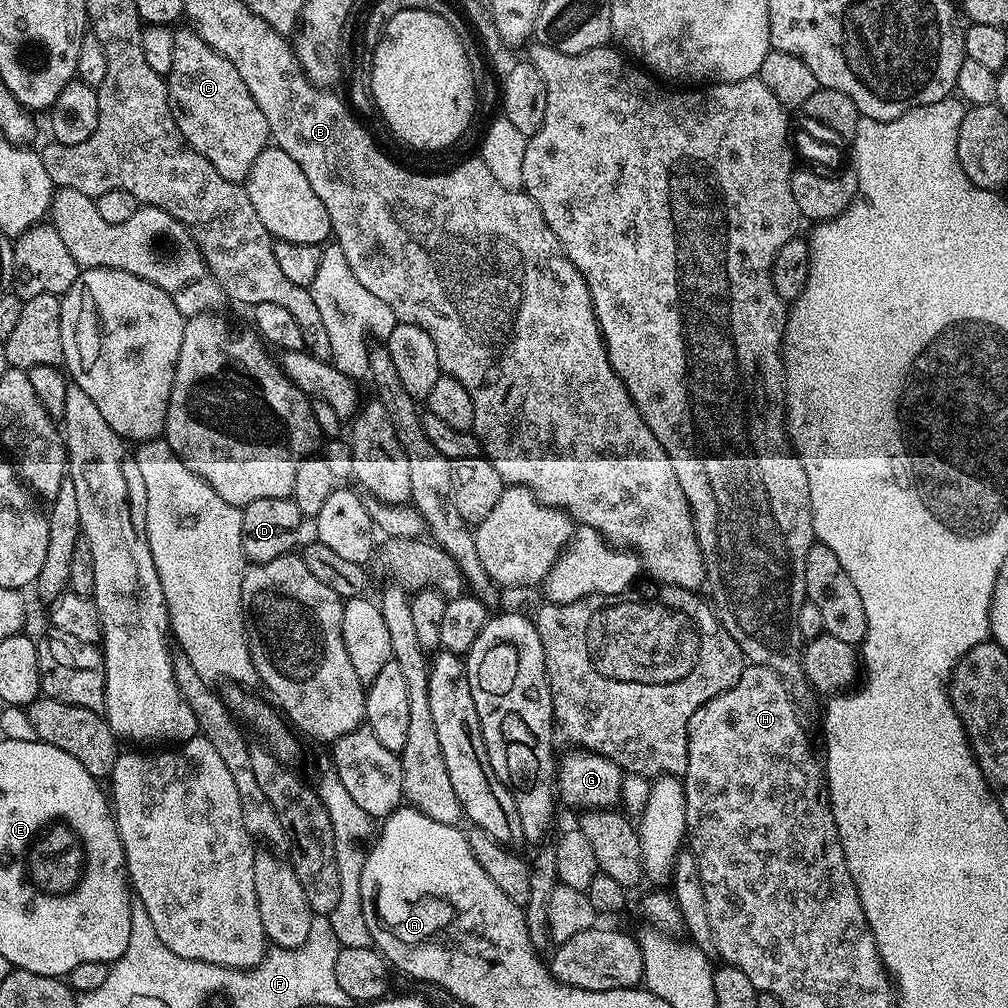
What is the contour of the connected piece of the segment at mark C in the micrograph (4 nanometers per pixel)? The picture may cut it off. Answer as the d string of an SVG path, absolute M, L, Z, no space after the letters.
M190 26L177 27L174 31L174 62L170 65L166 77L168 85L168 101L176 119L178 130L191 148L198 150L222 178L243 185L248 179L250 166L254 166L254 158L269 147L268 123L266 114L258 110L258 102L250 98L250 90L246 90L246 82L238 75L238 70L230 66L230 62L218 50L214 50Z

